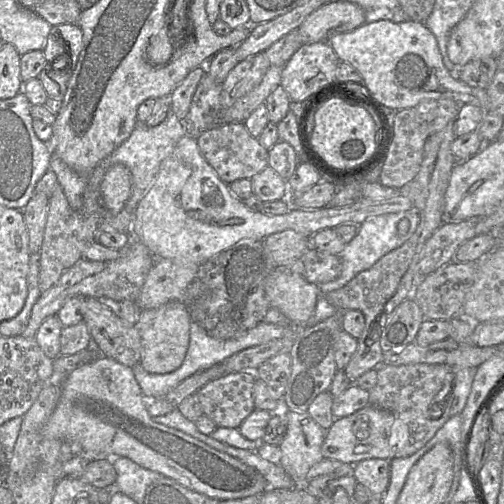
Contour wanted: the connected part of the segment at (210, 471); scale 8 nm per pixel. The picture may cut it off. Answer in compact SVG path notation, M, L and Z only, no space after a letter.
M106 356L75 369L65 380L59 401L44 425L44 435L68 444L78 444L81 455L88 460L129 458L148 470L171 478L182 486L218 500L234 500L268 491L266 479L254 468L204 442L182 432L153 421L148 412L148 400L135 378L133 368Z

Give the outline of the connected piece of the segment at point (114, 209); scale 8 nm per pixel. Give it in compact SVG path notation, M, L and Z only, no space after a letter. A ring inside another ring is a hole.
M123 164L112 165L105 173L100 192L102 202L109 215L118 215L131 196L132 175Z

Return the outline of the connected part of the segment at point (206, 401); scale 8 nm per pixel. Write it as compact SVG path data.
M233 372L210 381L197 392L203 413L218 428L239 428L256 410L254 372Z

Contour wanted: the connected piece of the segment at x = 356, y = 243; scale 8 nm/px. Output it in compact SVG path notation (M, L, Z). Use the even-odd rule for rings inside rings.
M413 208L408 211L388 213L380 216L370 217L362 224L360 224L356 236L351 242L346 244L344 250L342 250L342 252L338 255L342 264L342 270L339 277L333 281L320 285L321 295L317 301L315 312L311 319L311 324L322 322L338 312L338 309L325 299L324 294L346 286L359 273L370 269L383 256L401 247L412 237L412 235L417 230L419 223L420 215L417 210ZM402 220L408 220L410 223L409 231L404 235L400 235L398 232L398 224Z

